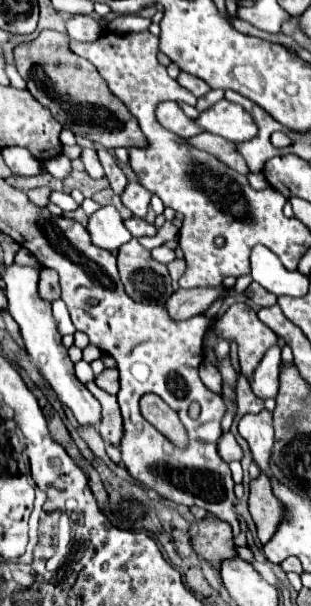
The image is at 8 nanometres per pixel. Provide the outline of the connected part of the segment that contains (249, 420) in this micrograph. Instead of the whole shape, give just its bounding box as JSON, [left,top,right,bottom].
[239,409,273,475]

